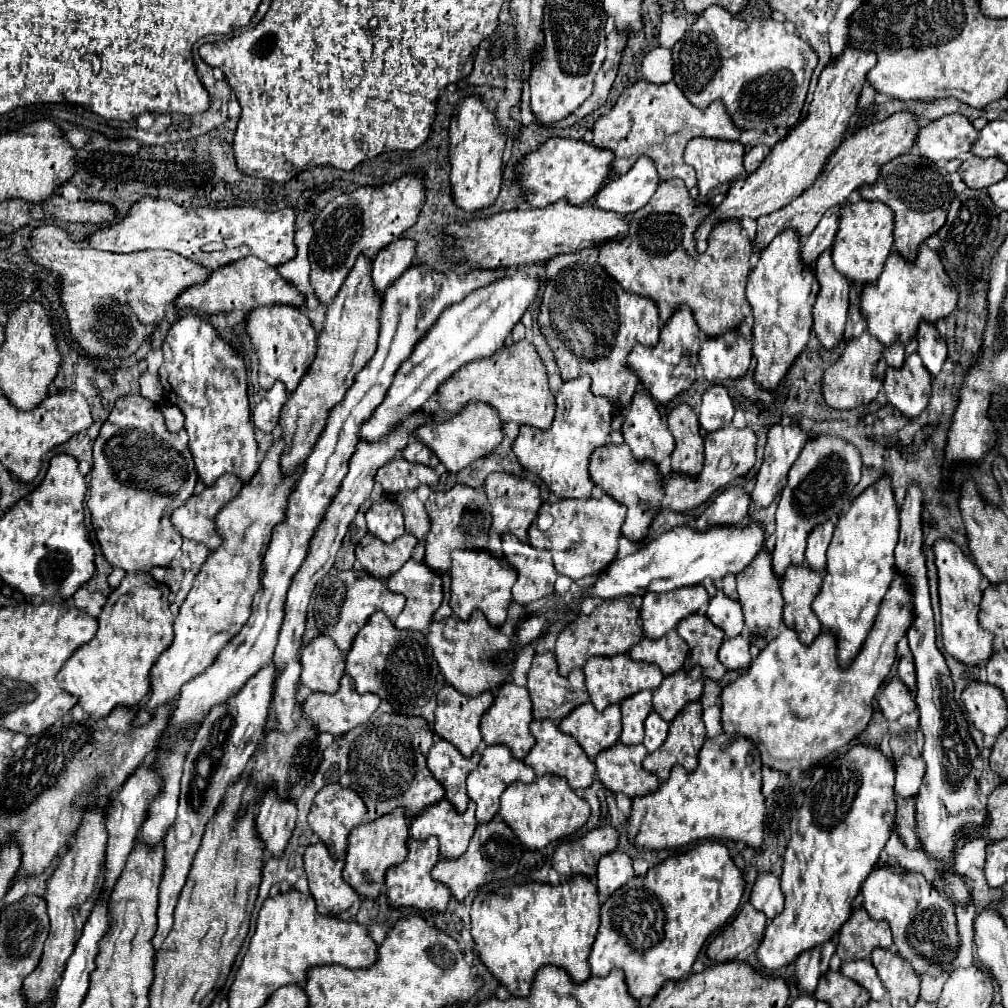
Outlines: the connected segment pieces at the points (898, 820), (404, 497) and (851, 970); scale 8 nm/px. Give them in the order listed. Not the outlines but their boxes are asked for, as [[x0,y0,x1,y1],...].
[[892,797,922,849],[394,491,430,543],[840,959,886,999]]

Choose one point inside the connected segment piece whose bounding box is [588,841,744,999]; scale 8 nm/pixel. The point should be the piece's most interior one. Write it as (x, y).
(653, 928)

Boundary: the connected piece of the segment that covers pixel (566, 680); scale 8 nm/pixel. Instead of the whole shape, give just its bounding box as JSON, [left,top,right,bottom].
[528,653,590,721]

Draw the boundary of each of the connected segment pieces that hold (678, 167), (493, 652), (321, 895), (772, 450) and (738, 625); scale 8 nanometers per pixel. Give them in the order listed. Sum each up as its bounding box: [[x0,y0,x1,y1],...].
[[592,81,740,189],[426,611,514,695],[304,843,360,919],[750,419,810,507],[706,591,744,637]]

